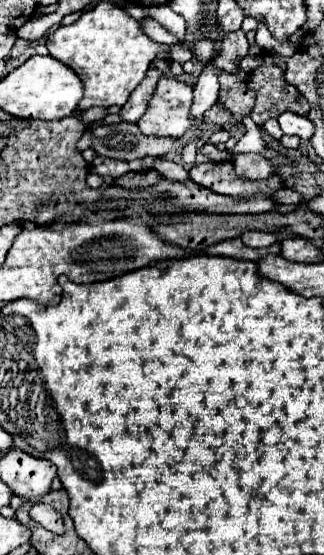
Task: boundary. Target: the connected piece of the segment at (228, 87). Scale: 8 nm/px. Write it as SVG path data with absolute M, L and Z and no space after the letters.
M220 74L220 102L236 116L242 118L244 114L250 114L254 106L254 92L246 88L244 82L240 82L234 74Z

